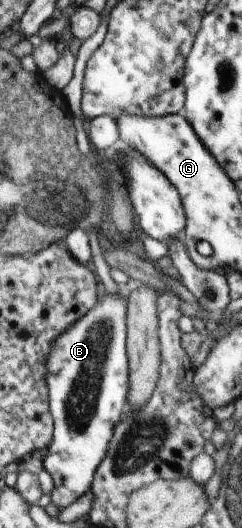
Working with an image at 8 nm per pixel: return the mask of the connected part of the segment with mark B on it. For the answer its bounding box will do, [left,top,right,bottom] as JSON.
[43,286,127,510]

